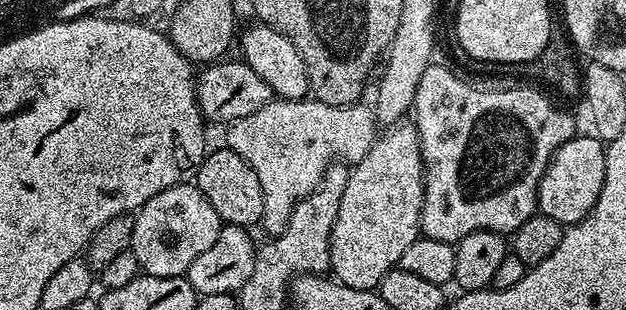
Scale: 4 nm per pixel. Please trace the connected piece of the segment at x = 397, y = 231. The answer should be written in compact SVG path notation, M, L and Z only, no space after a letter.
M399 123L383 132L364 159L350 169L348 187L344 187L330 236L329 272L340 285L377 290L384 275L401 262L404 251L420 235L426 168L422 165L418 126L406 124Z

